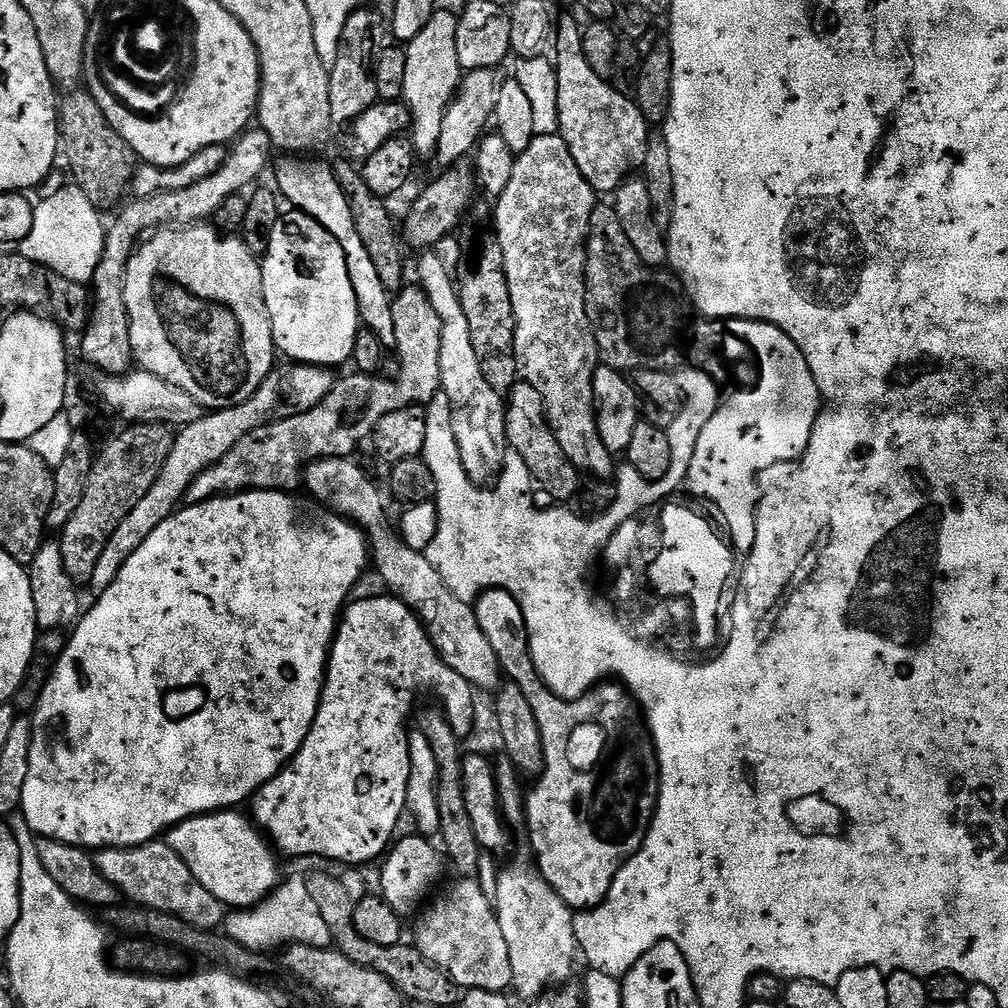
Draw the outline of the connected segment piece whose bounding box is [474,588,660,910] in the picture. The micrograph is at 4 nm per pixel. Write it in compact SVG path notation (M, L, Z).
M488 588L485 592L479 593L475 597L474 607L476 609L476 617L478 618L478 626L482 626L482 634L486 634L486 638L490 641L490 646L494 649L494 654L498 654L501 673L511 683L519 686L522 694L526 694L526 699L530 701L530 706L534 710L534 718L538 718L538 730L540 731L542 746L544 747L544 762L542 771L535 781L537 784L533 786L532 793L529 791L526 796L526 829L528 828L528 836L532 839L532 852L536 855L534 863L540 869L540 873L543 874L544 881L556 891L558 898L562 898L562 902L566 902L569 908L573 910L596 908L599 904L603 904L608 896L610 886L614 882L616 875L622 870L622 866L629 858L635 856L636 851L644 845L644 840L648 837L648 831L656 813L656 800L660 797L660 763L656 761L656 746L653 744L651 735L646 727L642 709L637 704L632 693L620 682L601 682L596 687L591 688L586 695L579 696L576 700L563 700L561 696L554 695L544 684L543 678L538 674L538 670L532 661L530 646L528 645L526 618L522 614L516 599L501 588Z

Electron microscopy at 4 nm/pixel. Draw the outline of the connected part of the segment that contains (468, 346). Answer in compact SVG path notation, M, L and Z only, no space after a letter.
M436 256L422 257L420 280L428 301L440 319L440 386L452 411L452 429L458 442L460 464L473 482L491 481L499 477L510 451L504 421L505 401L501 393L490 386L486 374L482 374L482 366L478 366L478 354L474 354L474 342L470 342L470 326L466 323L466 314L460 305L460 294L449 265L447 268Z

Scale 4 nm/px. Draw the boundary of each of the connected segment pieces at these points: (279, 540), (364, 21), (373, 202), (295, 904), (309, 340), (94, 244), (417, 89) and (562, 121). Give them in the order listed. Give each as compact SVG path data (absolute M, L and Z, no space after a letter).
M253 490L215 496L201 504L181 507L126 558L122 570L118 570L118 578L95 597L96 605L81 615L30 716L30 770L19 811L37 837L48 836L85 850L137 848L163 837L169 828L192 816L232 810L244 799L245 803L267 780L273 780L304 745L320 705L328 653L336 639L342 613L353 595L352 587L359 582L364 567L369 567L370 545L360 525L311 498L296 495L300 494Z
M361 6L346 18L342 38L338 46L338 62L329 71L330 82L330 118L333 125L351 126L359 116L366 114L370 106L378 102L378 86L374 78L376 56L385 47L386 16L372 8Z
M341 158L332 164L332 173L338 178L338 186L342 186L342 194L346 194L346 202L350 206L350 214L354 214L354 226L358 226L358 238L362 238L362 246L366 246L366 251L370 254L371 260L374 262L375 268L378 270L378 278L382 278L382 286L386 286L386 290L390 293L397 293L401 288L405 287L404 280L404 252L400 249L400 236L402 240L402 232L396 229L396 220L392 217L392 212L387 208L385 197L374 194L374 190L370 190L370 186L366 186L366 178L363 171L353 161L347 158Z
M305 875L288 877L260 905L248 909L235 909L225 915L224 932L232 940L248 949L270 952L272 948L292 943L311 944L319 948L331 945L329 926L314 903L314 898L306 888Z
M299 210L285 211L274 226L274 234L270 234L260 269L277 353L289 356L296 364L313 364L329 370L348 364L362 325L354 286L350 286L346 270L346 254L342 254L336 239L313 216Z
M69 186L50 193L33 207L32 213L34 226L30 226L30 234L18 245L20 255L54 270L54 274L62 274L62 278L70 278L70 282L91 285L104 249L106 220L100 217L103 216L101 209L80 188Z
M439 11L432 15L430 22L422 26L422 34L418 38L407 41L406 44L406 86L402 97L412 113L410 139L413 149L421 157L431 157L438 146L438 138L442 138L442 118L452 103L456 89L460 87L462 69L458 62L458 16L455 11Z
M562 17L559 24L557 21L552 50L556 52L554 68L558 82L558 134L566 142L570 156L577 163L578 170L581 171L587 184L596 191L597 195L611 195L630 175L643 169L652 130L648 120L629 95L627 97L614 89L610 85L612 83L605 77L595 74L594 70L590 69L590 64L586 61L585 51L582 49L582 36L581 24L579 25L572 17Z

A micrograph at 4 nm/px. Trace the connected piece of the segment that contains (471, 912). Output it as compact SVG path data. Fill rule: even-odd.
M460 878L455 882L457 884L450 885L432 905L429 903L419 913L421 916L420 921L416 924L414 947L430 963L438 965L452 981L460 985L461 989L477 988L478 990L507 993L512 988L510 950L506 947L506 938L502 935L502 926L498 926L494 901L486 898L486 894L482 894L482 886L475 879Z

